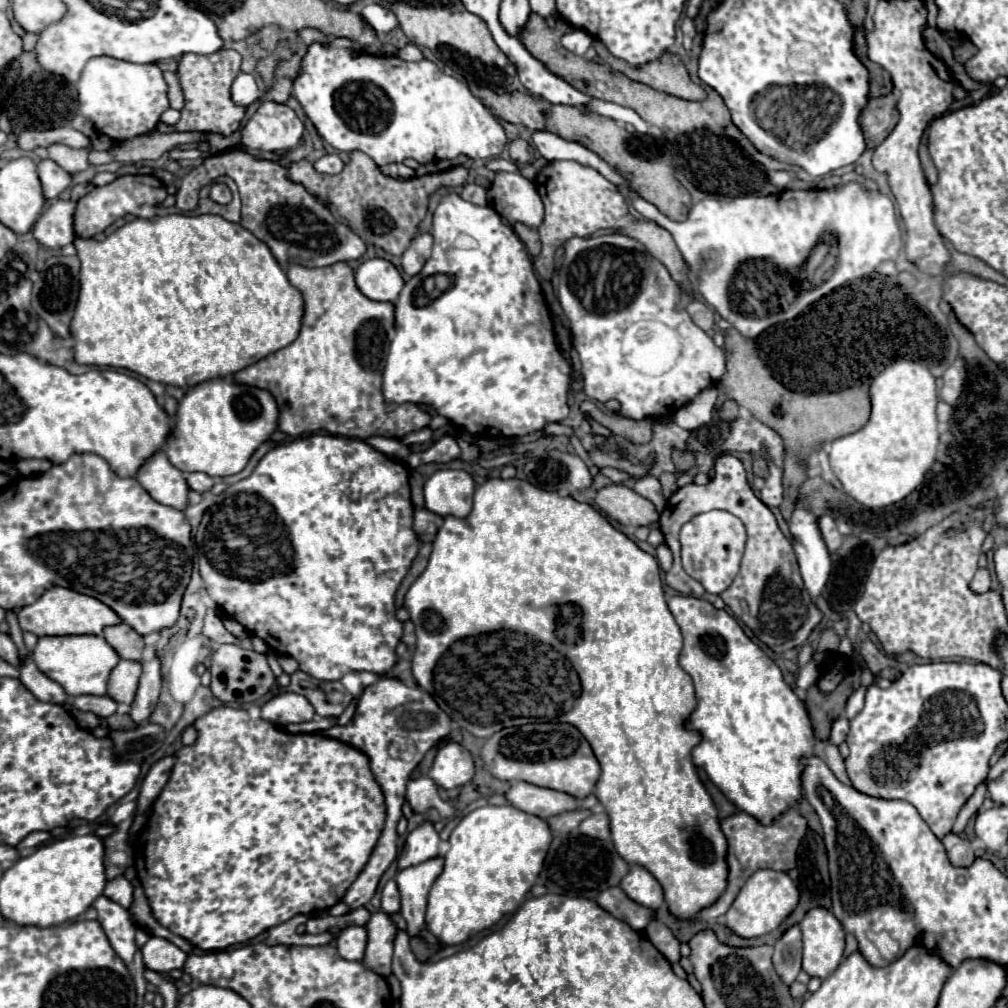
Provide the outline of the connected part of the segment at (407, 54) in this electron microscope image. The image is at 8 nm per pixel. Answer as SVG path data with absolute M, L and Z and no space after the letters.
M407 44L405 48L399 50L399 58L401 60L423 60L423 54L415 44Z

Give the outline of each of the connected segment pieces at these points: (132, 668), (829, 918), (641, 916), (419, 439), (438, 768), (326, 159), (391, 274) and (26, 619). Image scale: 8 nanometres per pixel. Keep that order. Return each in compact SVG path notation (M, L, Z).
M121 660L109 676L107 696L115 698L115 702L119 704L131 704L139 686L139 678L141 678L141 664L133 660Z
M809 910L799 926L803 934L803 970L811 978L825 980L843 960L843 926L829 910Z
M619 886L605 890L603 894L599 894L599 906L609 912L611 916L615 916L617 920L623 920L625 924L629 924L633 930L643 932L651 920L655 920L655 912L639 906L637 902L631 902L623 890L619 890Z
M423 428L423 430L417 430L417 432L411 432L411 434L407 434L405 438L401 438L401 442L405 444L405 446L411 446L411 444L425 444L425 442L429 442L431 440L431 430L429 428Z
M457 742L443 744L429 770L429 778L433 778L441 788L463 786L473 778L473 774L475 774L473 758L469 750L465 750Z
M325 154L315 162L315 170L321 174L339 174L343 170L343 160L337 154Z
M371 258L363 262L355 270L355 280L357 288L375 302L395 302L403 288L399 270L383 258Z
M61 586L49 588L37 602L23 606L17 616L19 616L21 630L33 632L39 638L41 636L65 636L65 634L97 634L97 636L101 636L105 626L121 622L119 616L109 606L99 602L97 598L79 594L69 588L61 588Z

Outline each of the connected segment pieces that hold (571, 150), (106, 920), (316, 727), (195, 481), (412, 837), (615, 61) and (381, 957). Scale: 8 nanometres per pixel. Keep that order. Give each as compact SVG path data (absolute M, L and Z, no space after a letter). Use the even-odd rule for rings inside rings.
M535 130L531 132L531 144L539 150L539 154L547 160L575 160L581 162L585 166L593 166L595 170L599 170L607 180L615 182L617 186L625 186L625 178L619 176L607 162L603 162L595 152L587 150L583 144L577 142L567 142L563 138L559 138L557 134L549 132L549 130Z
M99 896L93 906L99 912L97 920L103 926L115 954L129 966L133 962L135 952L137 952L135 924L131 922L129 912L105 896Z
M319 718L308 722L302 722L299 724L289 724L286 726L286 730L292 734L300 733L313 733L317 731L327 730L331 728L336 722L334 718Z
M187 472L185 474L185 480L187 480L189 488L195 490L195 492L199 492L199 494L209 492L213 488L213 484L215 484L215 478L211 478L211 476L203 474L203 472L191 472L191 474Z
M425 822L423 826L407 834L405 846L397 858L397 872L437 856L439 856L439 834L435 832L431 822Z
M597 38L593 40L593 48L597 50L599 58L603 62L607 62L615 72L625 74L627 78L647 84L659 92L683 98L683 100L703 100L705 92L699 84L691 82L687 68L683 66L683 62L677 58L677 54L669 54L665 52L659 60L647 62L643 66L631 66L629 62L623 62L615 56L609 54L609 50L603 46L603 42L599 42Z
M385 912L371 914L371 922L367 922L367 950L363 964L383 974L385 978L391 976L391 956L393 956L393 942L397 936L397 926Z

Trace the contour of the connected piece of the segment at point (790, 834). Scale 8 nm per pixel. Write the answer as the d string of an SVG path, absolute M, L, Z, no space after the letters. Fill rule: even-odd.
M787 810L785 814L781 814L773 826L761 826L755 818L751 818L749 814L743 814L743 812L737 812L725 820L721 820L721 830L727 838L727 868L729 868L729 876L727 876L727 888L725 892L707 908L703 908L697 916L699 920L715 920L719 916L723 916L729 906L733 904L737 892L741 890L741 886L745 884L745 880L761 870L761 868L771 868L771 870L781 870L781 872L787 872L791 868L795 868L795 860L797 860L797 848L799 848L799 842L801 838L805 836L805 830L807 830L807 820L795 810Z

